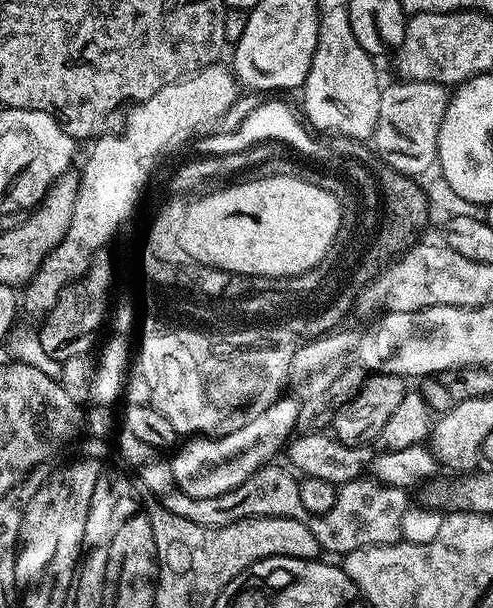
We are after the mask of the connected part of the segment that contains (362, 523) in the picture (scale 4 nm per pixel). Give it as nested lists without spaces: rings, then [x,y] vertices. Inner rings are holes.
[[[277,462],[265,464],[237,489],[215,498],[195,500],[190,496],[174,494],[173,505],[169,509],[208,528],[221,528],[224,524],[260,516],[303,520],[307,530],[315,534],[315,542],[319,542],[322,553],[338,552],[341,558],[360,548],[370,548],[372,544],[396,544],[402,539],[404,512],[411,506],[410,493],[406,489],[387,485],[376,478],[352,480],[338,487],[337,501],[331,511],[311,516],[307,510],[303,510],[303,502],[299,499],[298,477],[288,467],[285,468],[280,468]]]

